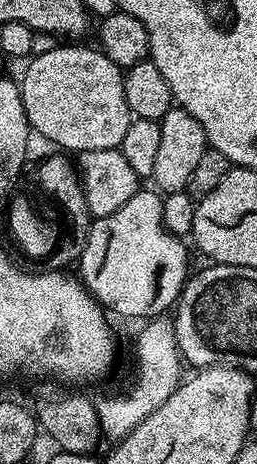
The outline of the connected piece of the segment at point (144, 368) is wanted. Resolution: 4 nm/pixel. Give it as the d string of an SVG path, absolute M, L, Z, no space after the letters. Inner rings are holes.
M162 314L150 319L137 340L137 377L133 380L133 389L122 396L105 396L96 401L97 418L101 431L113 442L124 441L155 410L162 408L182 383L181 351L177 348L177 330L174 321ZM169 319L169 320L168 320Z

